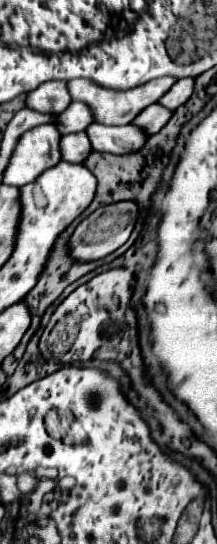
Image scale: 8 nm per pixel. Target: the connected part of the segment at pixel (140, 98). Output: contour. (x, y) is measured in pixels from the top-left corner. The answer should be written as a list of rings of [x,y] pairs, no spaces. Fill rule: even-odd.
[[[170,76],[168,78],[156,78],[148,84],[132,88],[128,92],[116,92],[116,90],[108,90],[108,88],[98,86],[98,84],[92,84],[90,80],[70,80],[68,92],[70,92],[72,100],[80,100],[80,102],[90,106],[94,122],[100,122],[106,126],[124,126],[124,124],[130,124],[146,106],[156,104],[172,88],[174,82],[176,82],[176,78],[170,78]]]

